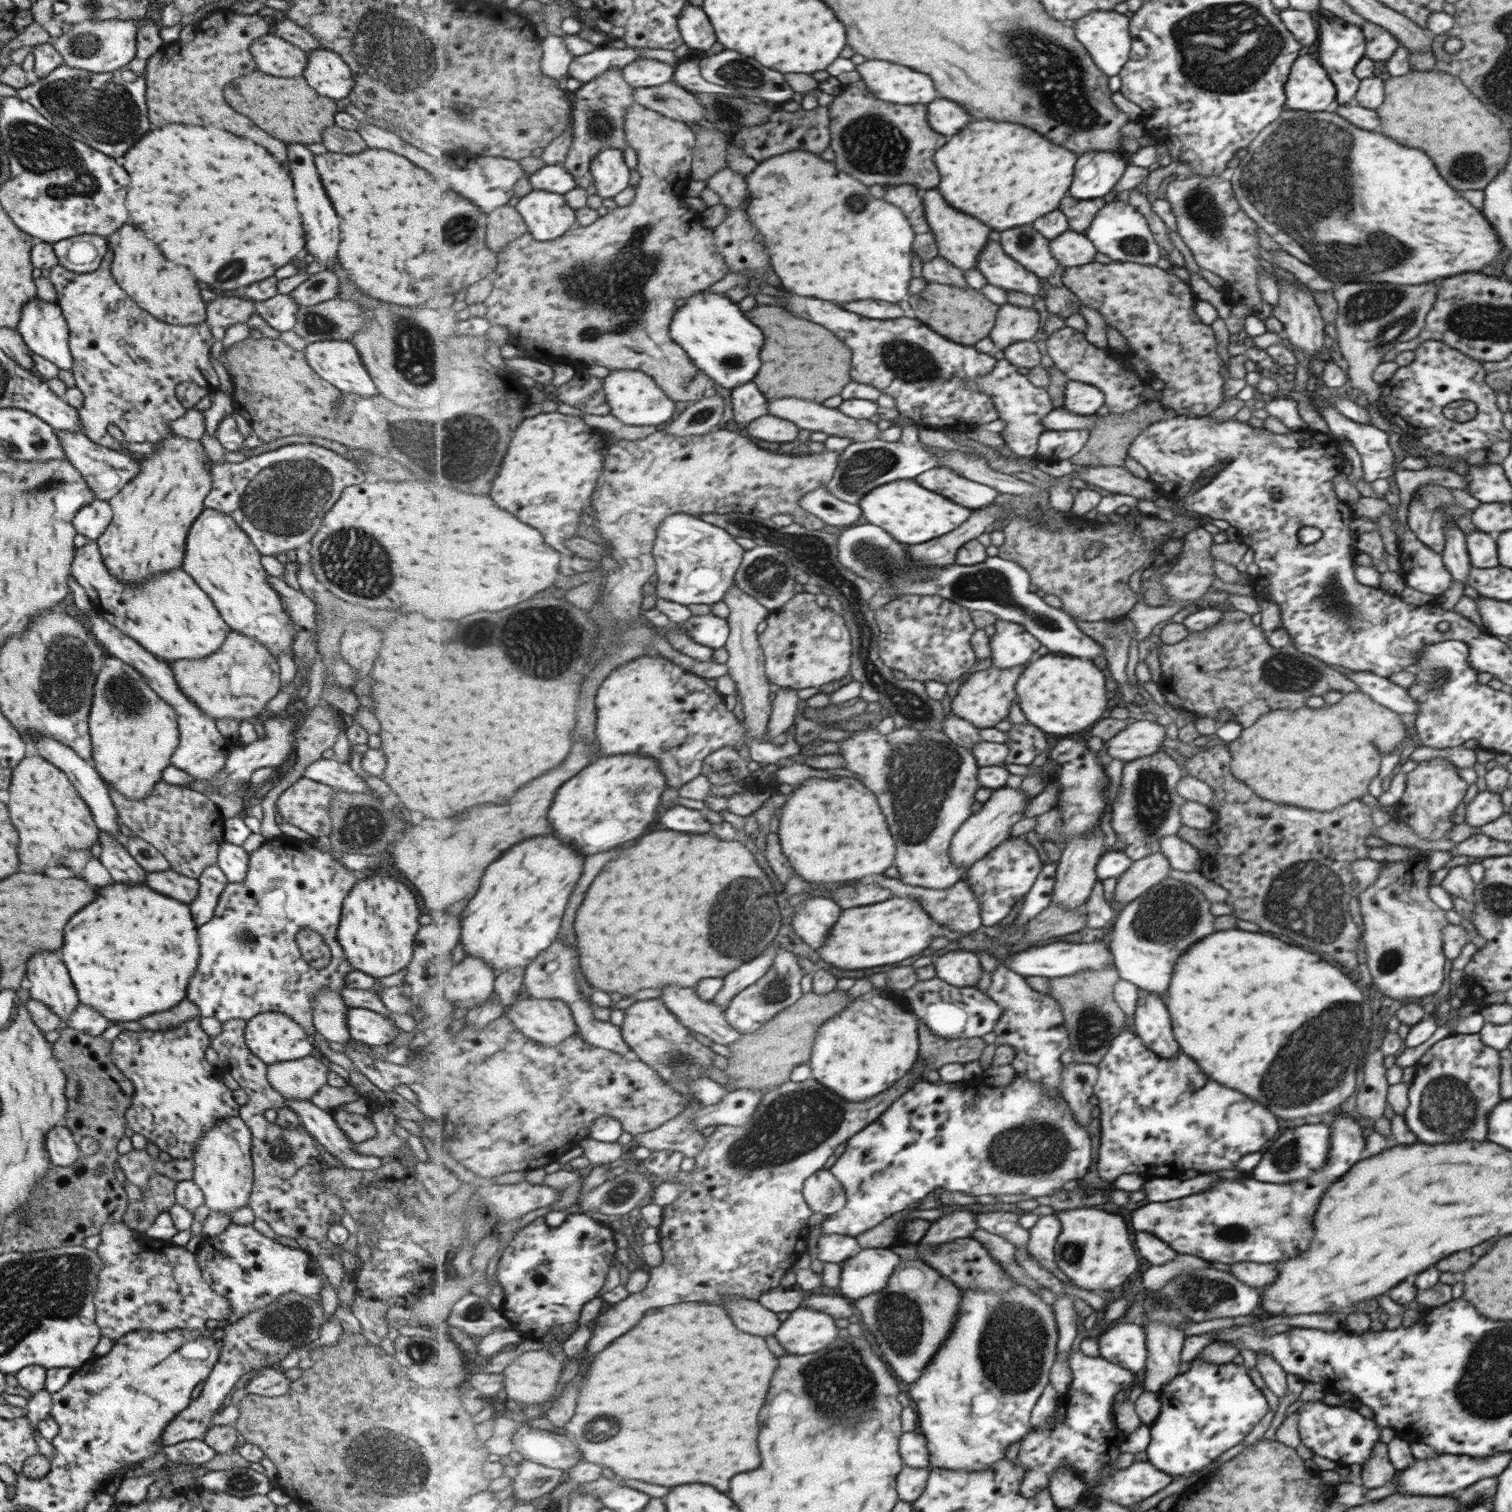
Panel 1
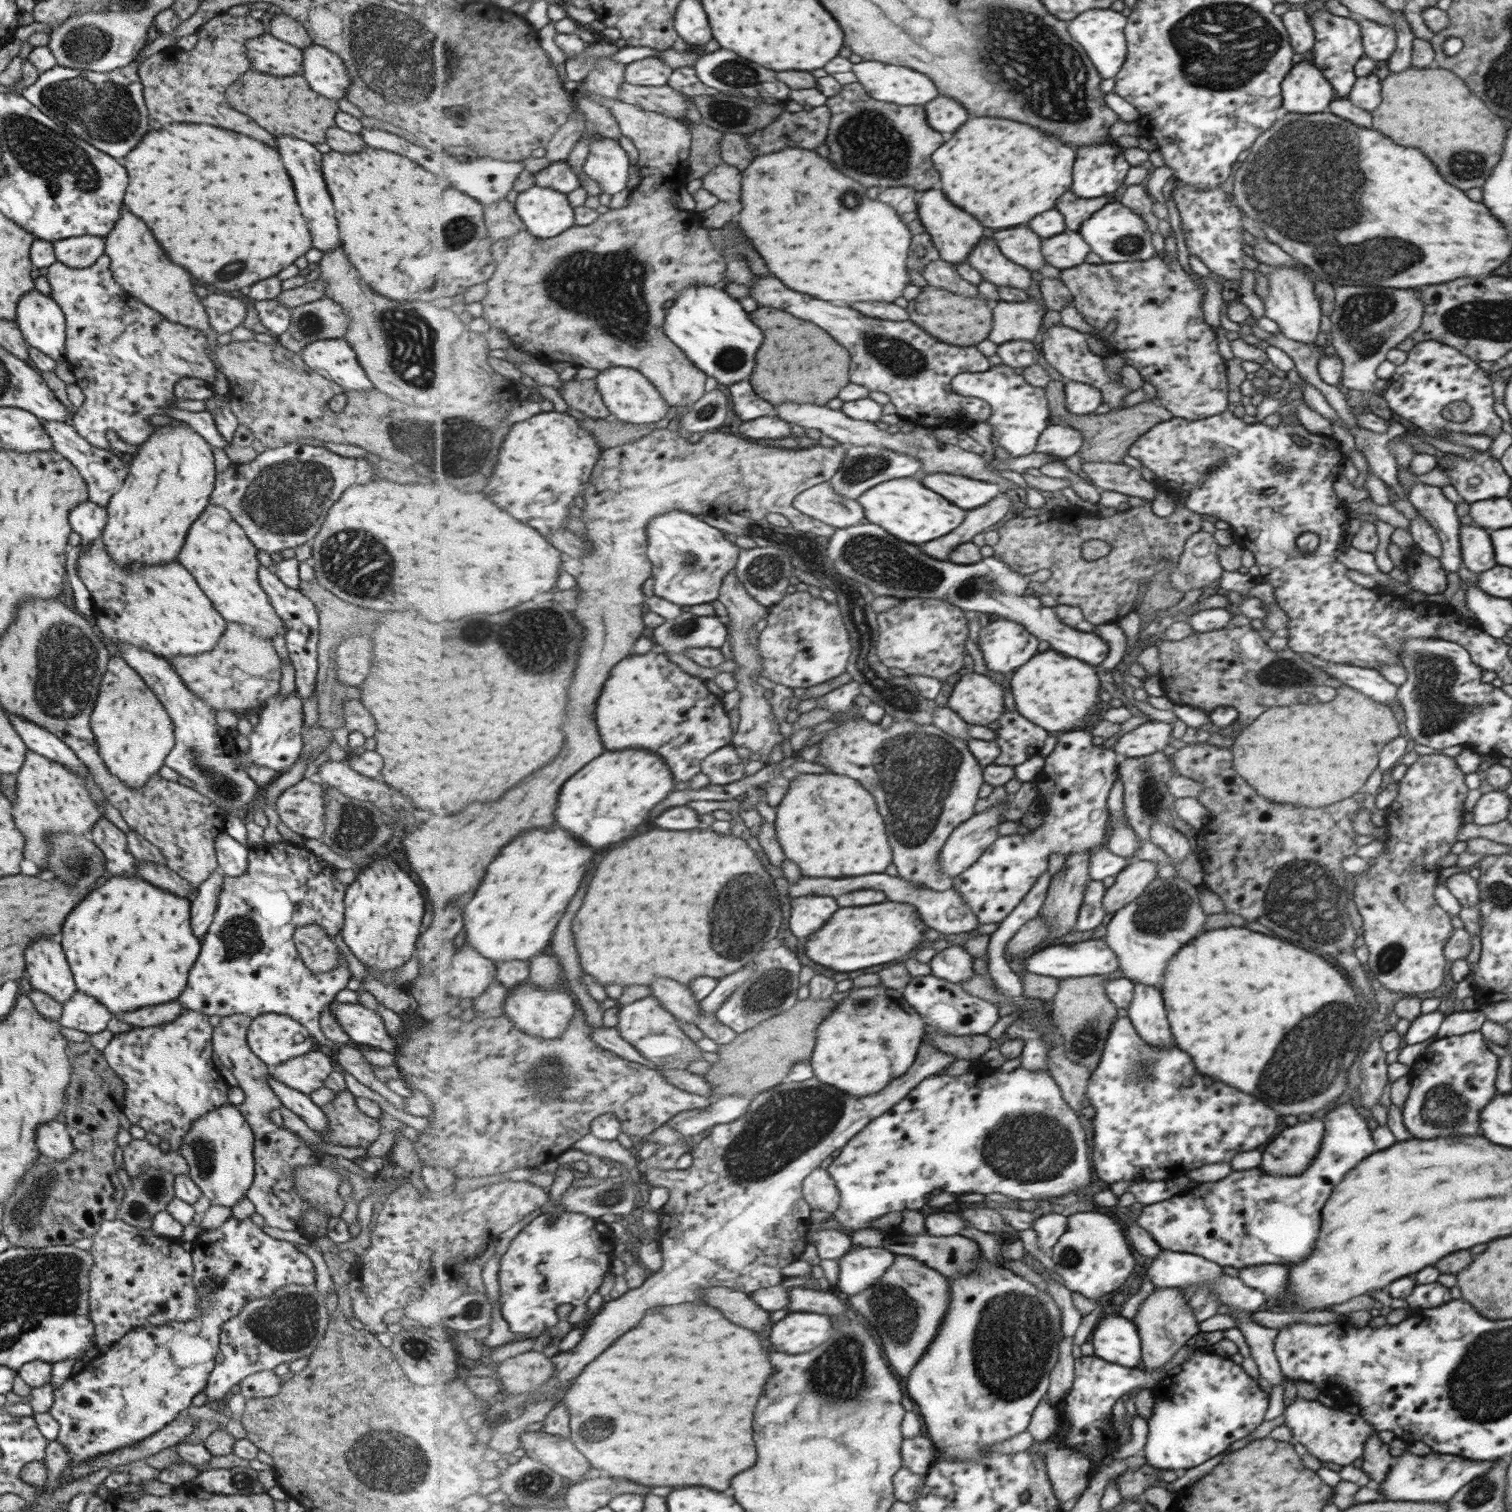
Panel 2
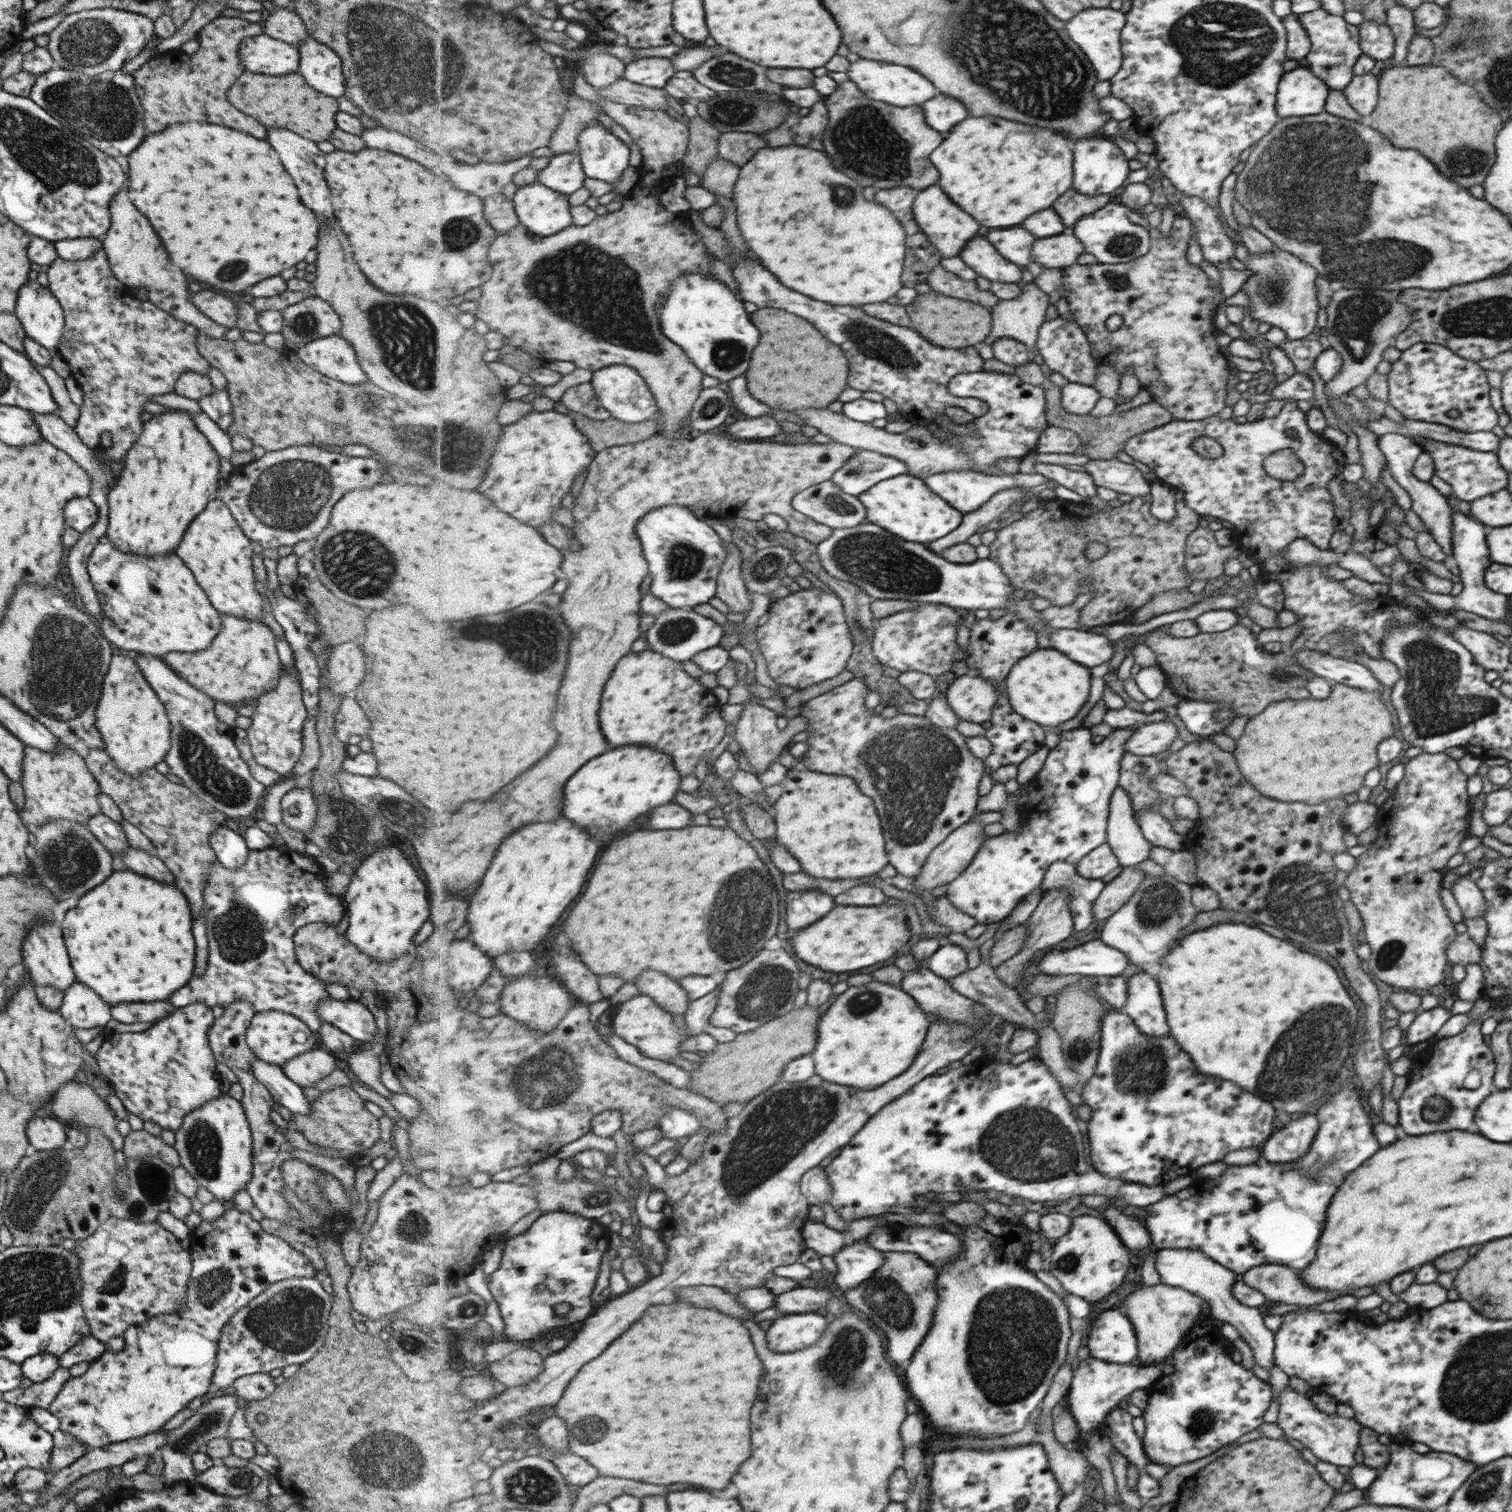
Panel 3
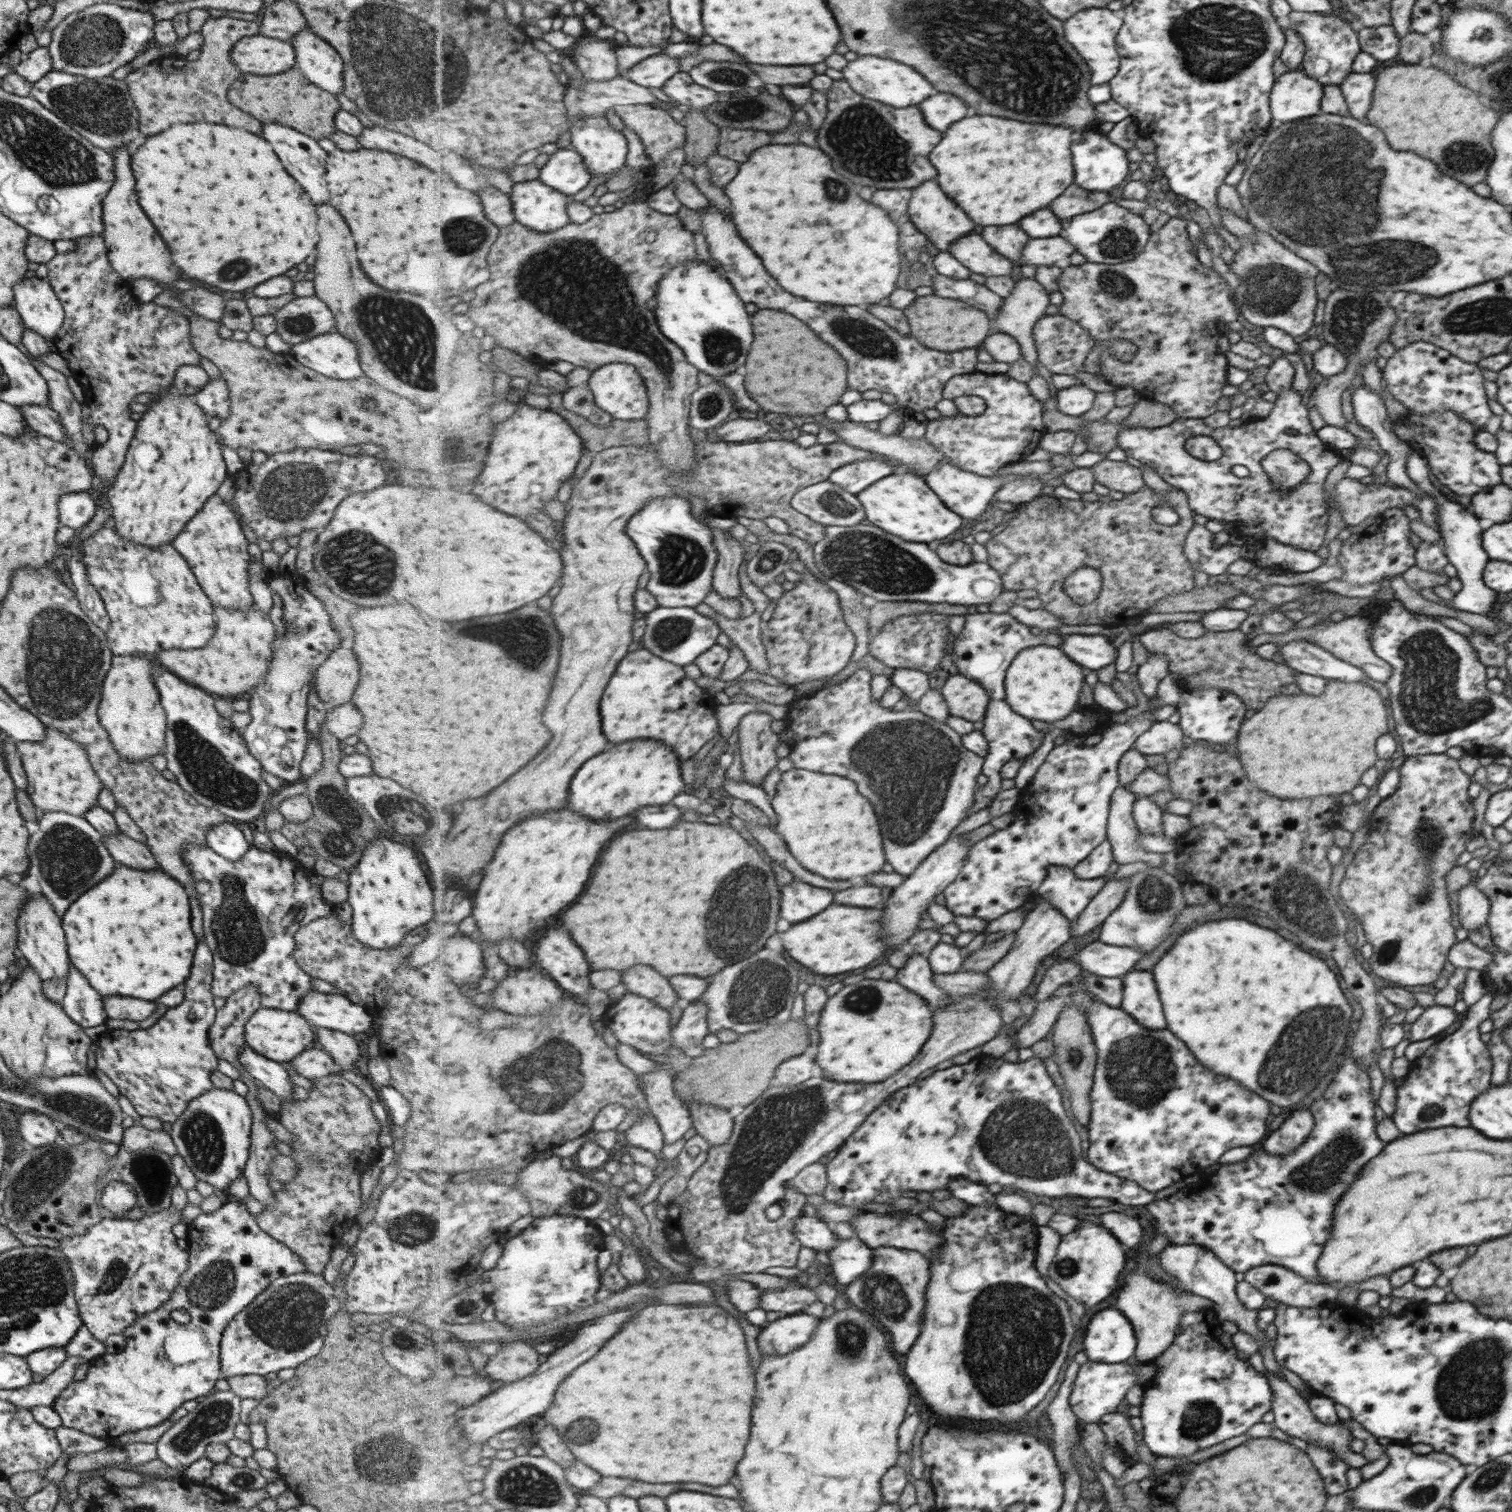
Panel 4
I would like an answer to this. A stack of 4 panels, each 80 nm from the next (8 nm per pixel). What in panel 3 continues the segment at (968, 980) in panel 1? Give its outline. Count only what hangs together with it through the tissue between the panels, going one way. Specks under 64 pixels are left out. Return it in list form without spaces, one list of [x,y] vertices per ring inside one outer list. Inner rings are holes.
[[[953,943],[939,947],[939,950],[929,957],[929,962],[929,969],[947,980],[959,977],[969,970],[967,951]]]

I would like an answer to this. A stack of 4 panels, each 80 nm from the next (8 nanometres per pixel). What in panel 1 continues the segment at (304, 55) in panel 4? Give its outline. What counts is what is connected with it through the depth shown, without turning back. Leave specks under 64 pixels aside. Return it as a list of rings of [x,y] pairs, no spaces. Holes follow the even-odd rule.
[[[319,48],[307,52],[303,76],[317,94],[341,100],[350,97],[355,88],[350,68],[343,59],[330,50]]]

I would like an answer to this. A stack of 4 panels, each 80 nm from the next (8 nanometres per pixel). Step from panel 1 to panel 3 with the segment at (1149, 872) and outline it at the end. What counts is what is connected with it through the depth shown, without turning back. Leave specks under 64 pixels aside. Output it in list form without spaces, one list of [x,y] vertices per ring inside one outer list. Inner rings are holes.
[[[1134,866],[1122,867],[1111,881],[1104,883],[1094,902],[1094,921],[1106,920],[1121,906],[1130,900],[1130,896],[1144,879],[1143,873]]]

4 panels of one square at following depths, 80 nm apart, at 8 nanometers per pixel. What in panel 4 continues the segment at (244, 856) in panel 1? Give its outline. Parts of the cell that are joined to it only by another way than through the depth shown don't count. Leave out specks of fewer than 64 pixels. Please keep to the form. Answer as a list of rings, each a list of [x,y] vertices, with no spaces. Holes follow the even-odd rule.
[[[229,821],[209,826],[204,844],[219,856],[230,861],[241,858],[250,846],[241,830],[237,830]]]

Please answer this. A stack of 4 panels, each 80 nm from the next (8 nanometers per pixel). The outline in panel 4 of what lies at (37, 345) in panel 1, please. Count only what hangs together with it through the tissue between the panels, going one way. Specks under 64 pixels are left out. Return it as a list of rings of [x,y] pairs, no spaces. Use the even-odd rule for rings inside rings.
[[[36,277],[17,282],[13,287],[13,305],[24,328],[53,341],[64,319],[64,312],[45,279]]]

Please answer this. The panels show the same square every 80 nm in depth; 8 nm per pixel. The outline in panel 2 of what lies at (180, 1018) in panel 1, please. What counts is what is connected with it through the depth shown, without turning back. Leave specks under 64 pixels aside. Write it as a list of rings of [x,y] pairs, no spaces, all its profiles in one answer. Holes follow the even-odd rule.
[[[175,1000],[162,1005],[147,1006],[147,1008],[121,1013],[119,1019],[135,1028],[154,1027],[174,1021],[183,1009],[185,1008]]]

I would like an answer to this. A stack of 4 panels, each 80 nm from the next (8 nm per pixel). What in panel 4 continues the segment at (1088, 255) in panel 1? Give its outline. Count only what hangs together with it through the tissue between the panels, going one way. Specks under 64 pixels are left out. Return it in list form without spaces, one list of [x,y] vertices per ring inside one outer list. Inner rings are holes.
[[[1059,236],[1059,238],[1047,238],[1047,240],[1029,240],[1025,250],[1023,250],[1023,256],[1019,261],[1019,265],[1022,264],[1034,264],[1035,266],[1060,266],[1064,271],[1071,266],[1071,260],[1069,256],[1077,252],[1075,247]]]

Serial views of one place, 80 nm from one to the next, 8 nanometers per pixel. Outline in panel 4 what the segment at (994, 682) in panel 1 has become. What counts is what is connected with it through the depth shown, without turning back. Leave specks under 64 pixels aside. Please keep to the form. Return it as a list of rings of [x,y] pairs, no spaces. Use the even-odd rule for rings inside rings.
[[[965,675],[949,677],[942,686],[942,694],[952,716],[971,723],[984,721],[990,709],[991,696],[987,688]]]

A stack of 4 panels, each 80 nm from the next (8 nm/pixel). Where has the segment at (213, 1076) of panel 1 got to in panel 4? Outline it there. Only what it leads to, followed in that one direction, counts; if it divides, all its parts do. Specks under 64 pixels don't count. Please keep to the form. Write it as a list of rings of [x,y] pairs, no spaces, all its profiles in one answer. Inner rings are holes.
[[[203,938],[197,944],[191,972],[185,980],[185,990],[182,990],[183,1000],[174,1007],[167,1008],[154,1024],[145,1029],[127,1031],[125,1029],[108,1029],[96,1040],[94,1051],[96,1067],[103,1072],[130,1103],[135,1112],[141,1116],[153,1116],[161,1122],[172,1123],[186,1109],[187,1103],[191,1102],[200,1094],[206,1093],[211,1087],[209,1075],[216,1070],[218,1058],[210,1045],[208,1028],[213,1024],[216,1013],[213,1007],[213,996],[210,991],[212,972],[212,956]],[[201,1002],[205,1006],[203,1016],[189,1016],[191,1004]]]

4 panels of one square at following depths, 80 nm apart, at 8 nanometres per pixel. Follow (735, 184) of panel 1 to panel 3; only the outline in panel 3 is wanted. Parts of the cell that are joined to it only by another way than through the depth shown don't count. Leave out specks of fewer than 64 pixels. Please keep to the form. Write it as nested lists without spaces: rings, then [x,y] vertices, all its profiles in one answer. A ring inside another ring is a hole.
[[[719,158],[713,161],[703,174],[702,186],[715,195],[733,200],[735,183],[739,180],[741,169],[737,163]]]

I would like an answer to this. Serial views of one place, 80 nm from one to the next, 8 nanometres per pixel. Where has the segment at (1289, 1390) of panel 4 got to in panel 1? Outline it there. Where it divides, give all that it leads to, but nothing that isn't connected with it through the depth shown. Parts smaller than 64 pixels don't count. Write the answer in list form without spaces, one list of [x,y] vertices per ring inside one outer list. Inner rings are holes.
[[[1305,1401],[1300,1404],[1295,1411],[1297,1422],[1297,1432],[1301,1444],[1308,1448],[1315,1456],[1337,1462],[1341,1461],[1345,1465],[1359,1464],[1360,1466],[1371,1456],[1373,1445],[1379,1441],[1379,1431],[1381,1427],[1377,1426],[1371,1419],[1367,1419],[1357,1413],[1355,1408],[1341,1406],[1329,1406],[1321,1401]]]

